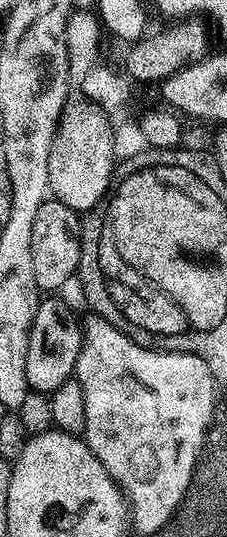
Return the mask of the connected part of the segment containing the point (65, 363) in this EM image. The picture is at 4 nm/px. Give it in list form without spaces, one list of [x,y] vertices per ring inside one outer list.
[[[40,300],[33,327],[29,331],[29,351],[25,355],[28,390],[49,395],[61,387],[61,383],[72,380],[82,346],[81,321],[71,314],[70,307],[63,301]]]

